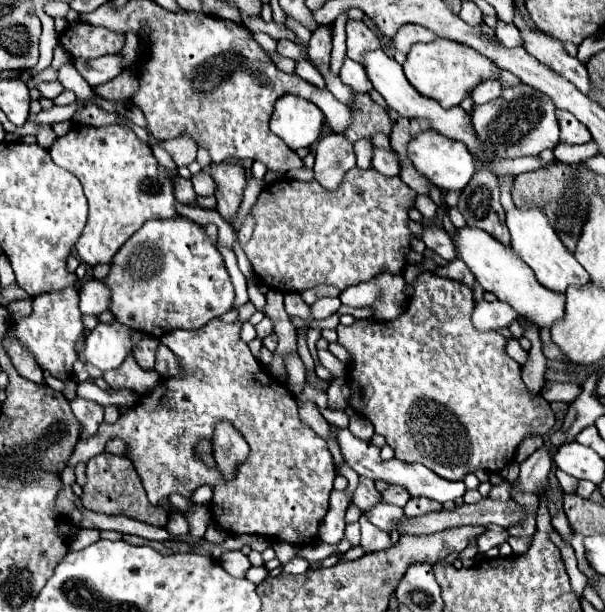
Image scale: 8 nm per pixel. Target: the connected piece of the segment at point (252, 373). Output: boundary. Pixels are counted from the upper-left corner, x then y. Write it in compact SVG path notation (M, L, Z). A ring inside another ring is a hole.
M215 318L199 330L173 330L165 334L161 342L171 352L175 352L183 376L161 380L133 408L121 414L115 424L103 422L93 438L77 444L69 464L75 466L77 462L87 462L89 458L103 452L107 440L121 438L127 444L127 458L133 462L151 504L157 504L161 498L169 498L171 494L191 498L199 486L209 484L213 488L213 520L227 534L257 534L295 546L313 544L319 534L319 524L327 514L329 492L333 490L333 480L337 476L333 456L329 452L327 440L317 436L313 428L301 422L299 406L291 390L279 380L271 378L259 360L255 360L249 346L239 338L241 324L243 322L229 324ZM219 422L231 422L251 448L247 460L237 466L237 472L231 480L225 480L217 466L209 468L197 456L197 444L201 440L209 440L213 444L215 424Z

